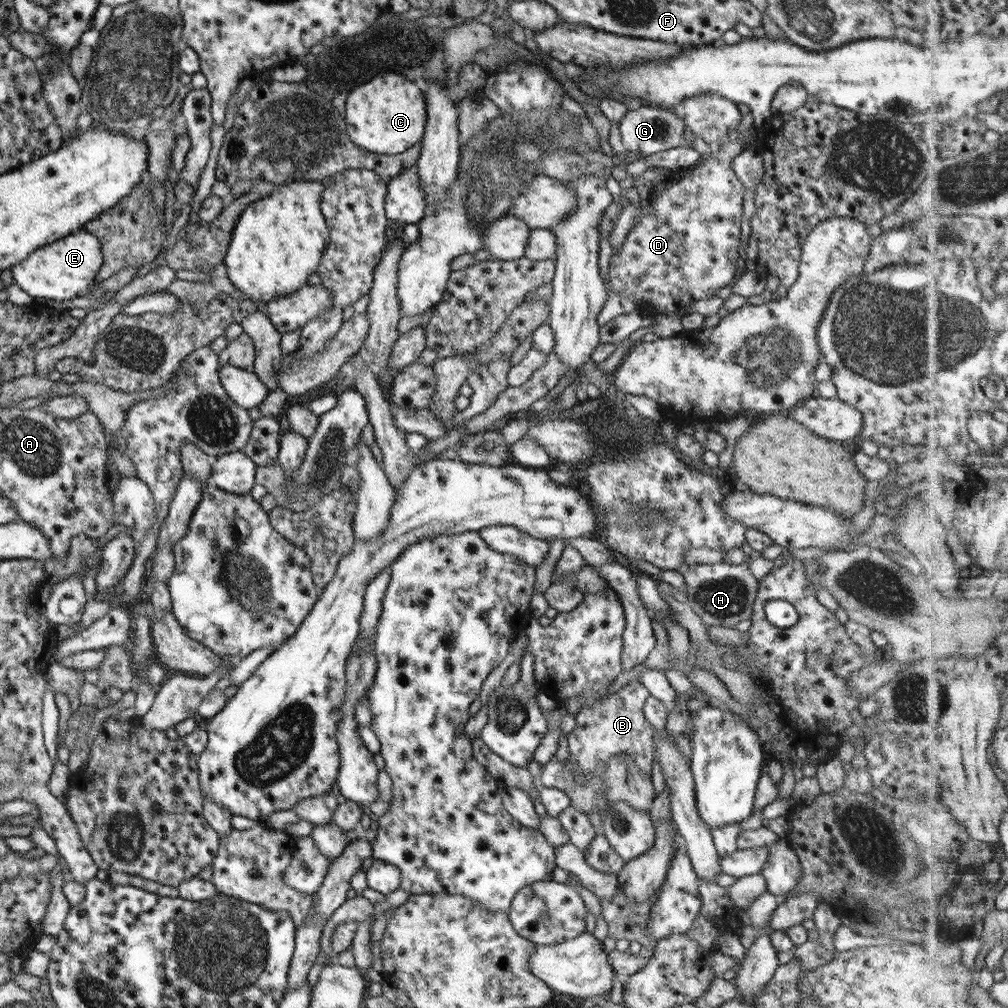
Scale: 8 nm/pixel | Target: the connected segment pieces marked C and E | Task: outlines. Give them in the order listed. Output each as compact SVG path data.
M379 73L347 92L344 120L348 139L355 146L377 154L397 156L420 141L427 122L424 93L402 74Z
M81 230L40 246L25 260L10 267L10 273L13 282L29 298L50 298L59 303L86 294L95 283L94 276L101 263L99 239L90 232Z

